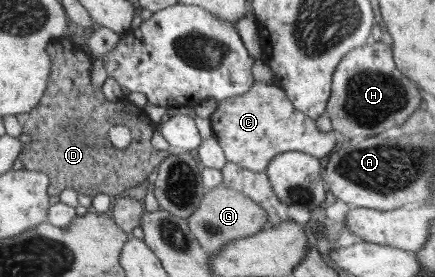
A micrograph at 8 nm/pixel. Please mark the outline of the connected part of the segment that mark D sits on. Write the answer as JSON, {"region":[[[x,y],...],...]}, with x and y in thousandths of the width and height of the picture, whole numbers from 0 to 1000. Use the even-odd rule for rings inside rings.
{"region":[[[163,144],[161,155],[143,148],[143,155],[110,162],[110,199],[120,206],[117,307],[110,310],[99,365],[83,394],[71,408],[41,415],[62,487],[74,487],[74,531],[60,527],[51,552],[51,585],[64,610],[120,614],[115,675],[110,675],[115,708],[133,708],[143,679],[159,675],[207,697],[241,693],[255,726],[276,711],[276,693],[264,697],[267,675],[276,675],[276,690],[303,690],[308,704],[315,704],[336,664],[340,632],[349,632],[349,610],[366,603],[370,578],[384,563],[384,552],[370,552],[359,542],[359,531],[349,531],[349,487],[359,487],[361,448],[349,444],[349,430],[340,426],[340,401],[306,379],[283,350],[262,368],[248,365],[232,314],[211,307],[211,285],[207,285],[211,213],[202,206],[202,191],[189,166],[172,162]],[[267,458],[294,458],[301,509],[292,531],[276,531],[276,516],[257,502],[257,473],[267,473]]]}

